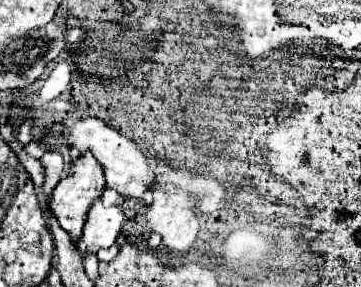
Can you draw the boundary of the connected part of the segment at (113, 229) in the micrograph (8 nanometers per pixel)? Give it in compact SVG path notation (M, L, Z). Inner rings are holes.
M98 197L90 209L84 223L82 237L78 239L78 249L82 255L96 253L102 247L112 247L122 229L124 213L118 205L104 207L102 197Z

